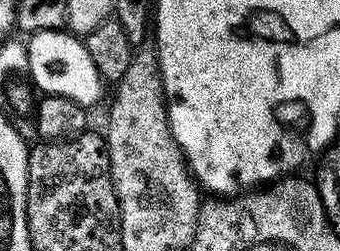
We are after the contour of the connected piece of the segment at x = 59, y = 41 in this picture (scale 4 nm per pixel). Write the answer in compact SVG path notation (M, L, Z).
M66 29L56 31L36 31L25 40L26 66L30 79L47 95L71 98L85 109L102 99L103 80L96 77L92 59L88 57L85 42Z

